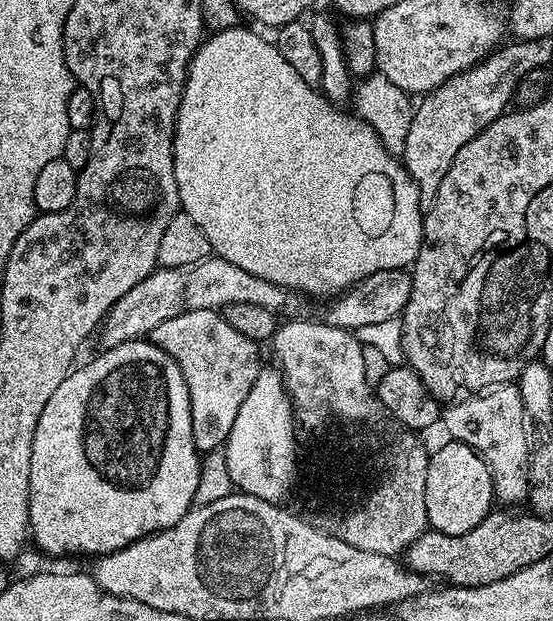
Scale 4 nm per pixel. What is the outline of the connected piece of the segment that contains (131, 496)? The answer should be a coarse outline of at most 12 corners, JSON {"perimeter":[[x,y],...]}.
{"perimeter":[[149,339],[37,419],[29,533],[115,553],[195,505],[181,367]]}

